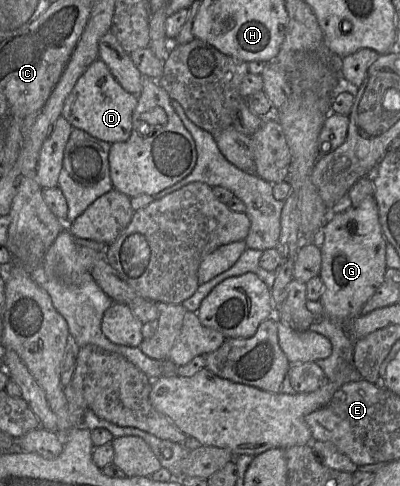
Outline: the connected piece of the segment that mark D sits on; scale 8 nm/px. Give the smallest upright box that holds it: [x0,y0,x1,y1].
[61,59,138,143]

